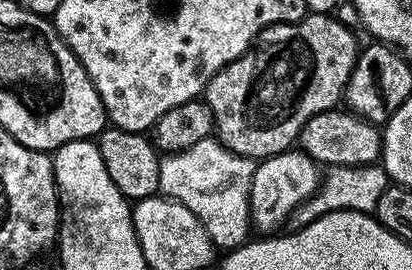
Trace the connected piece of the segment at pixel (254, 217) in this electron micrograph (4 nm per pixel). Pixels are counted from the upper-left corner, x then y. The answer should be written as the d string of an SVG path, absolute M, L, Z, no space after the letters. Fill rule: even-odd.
M298 148L286 150L284 154L274 154L272 158L264 158L256 165L253 172L253 184L249 188L249 204L251 205L251 225L259 236L271 236L282 231L287 225L287 217L298 205L309 201L321 185L321 167L308 154Z

